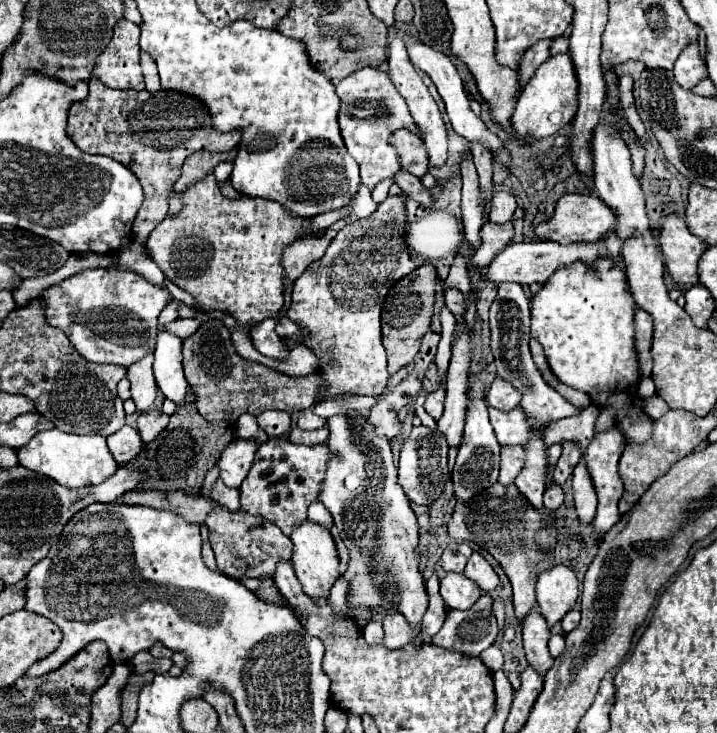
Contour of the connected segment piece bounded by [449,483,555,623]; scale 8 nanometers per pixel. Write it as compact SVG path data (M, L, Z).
M495 483L487 491L475 495L469 501L461 501L455 505L453 517L449 521L449 535L459 541L473 541L479 547L487 549L507 573L513 585L513 603L515 603L515 617L519 623L527 617L527 613L537 605L535 599L535 583L537 577L553 567L553 553L543 551L537 541L535 533L539 527L551 525L555 519L535 507L519 493L515 485L501 485Z

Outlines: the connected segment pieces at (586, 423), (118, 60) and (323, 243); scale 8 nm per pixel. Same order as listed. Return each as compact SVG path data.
M589 405L587 409L583 409L579 415L575 417L567 417L561 419L559 423L551 423L551 427L547 427L547 431L543 431L543 439L547 445L555 445L555 443L565 443L565 441L573 441L579 445L581 453L585 453L587 445L591 443L591 437L595 437L595 419L599 415L599 407L597 405Z
M119 19L113 31L113 39L97 57L93 73L111 89L143 91L145 83L139 65L139 25Z
M345 219L333 223L323 235L317 237L303 237L303 239L295 239L281 257L281 265L285 269L283 275L283 285L287 287L289 283L295 283L295 279L307 269L307 265L311 265L313 261L317 261L319 257L325 255L325 249L329 247L329 243L335 239L337 231L341 231L345 225Z

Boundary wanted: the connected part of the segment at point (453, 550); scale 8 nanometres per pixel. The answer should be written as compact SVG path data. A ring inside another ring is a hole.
M449 543L441 555L441 567L449 573L463 573L467 559L471 557L473 549L467 543Z

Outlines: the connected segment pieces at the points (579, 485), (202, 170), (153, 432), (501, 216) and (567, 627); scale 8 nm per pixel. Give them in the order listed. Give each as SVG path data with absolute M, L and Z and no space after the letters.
M581 457L581 461L575 467L573 473L573 495L575 495L575 509L581 521L591 521L595 517L595 507L597 507L597 495L595 495L595 487L591 483L585 459Z
M197 151L193 155L189 155L183 163L183 173L175 183L175 191L185 191L187 185L191 185L193 181L199 181L199 177L207 175L213 171L213 167L221 161L233 161L237 155L237 151L227 151L227 153L207 153L207 151Z
M151 409L139 415L139 435L143 439L143 443L151 443L153 439L157 439L157 435L169 425L169 415L165 415L163 411Z
M495 191L495 197L491 201L491 223L509 223L513 221L513 211L517 209L517 201L507 191Z
M569 611L565 617L563 617L563 621L561 621L561 627L563 627L563 631L565 633L569 633L569 631L573 631L577 625L579 625L579 619L581 619L581 615L579 615L579 611Z

